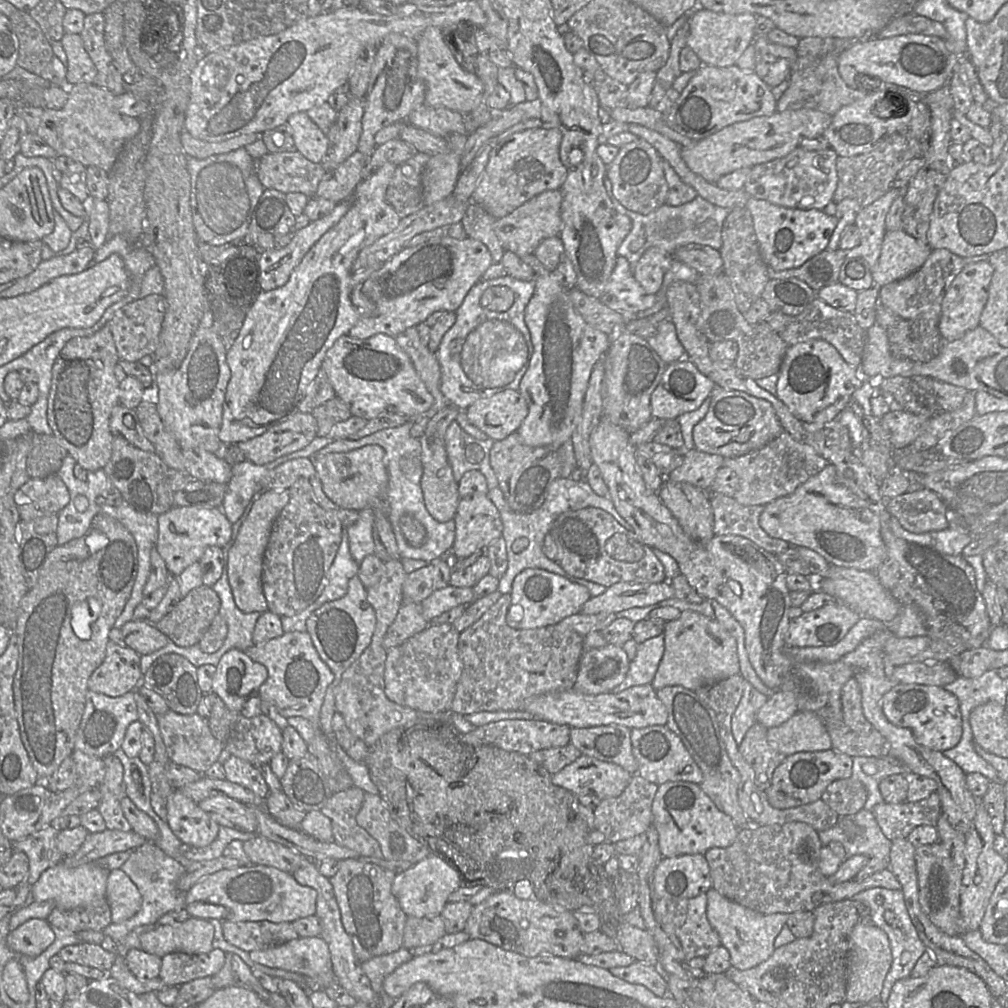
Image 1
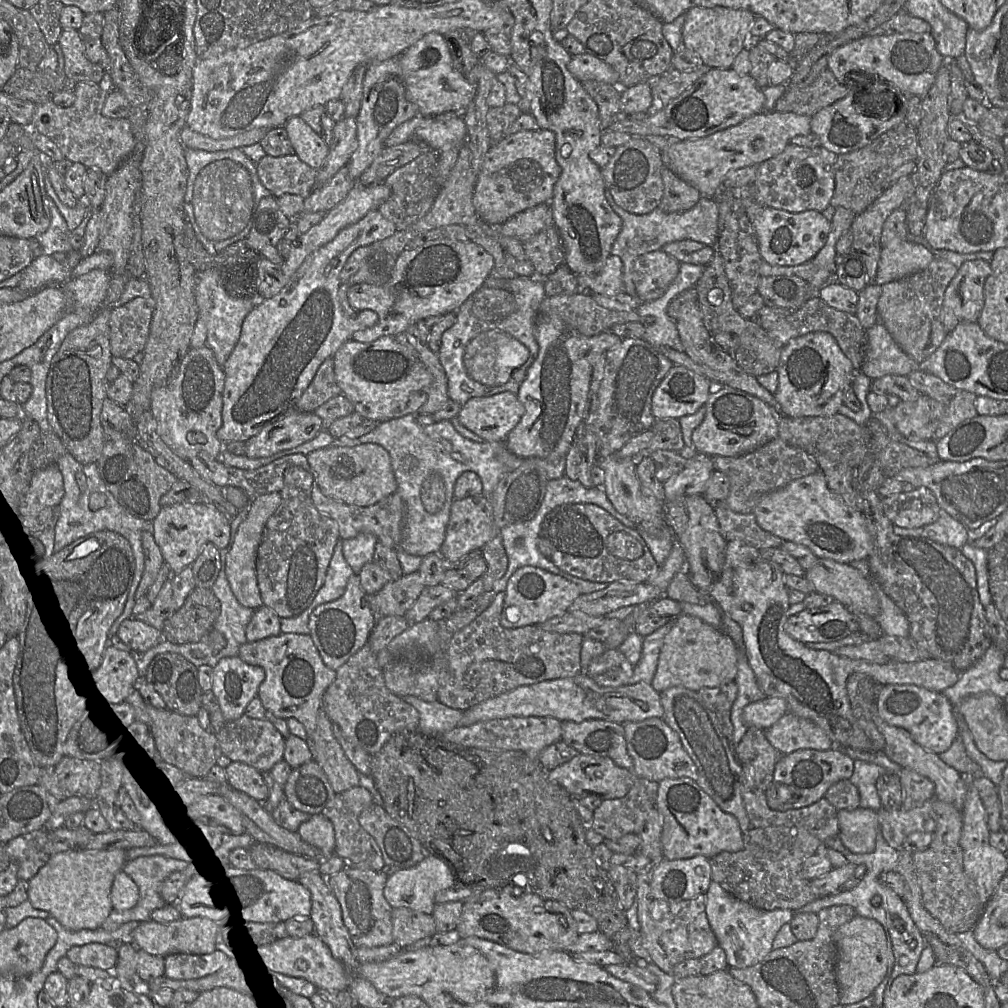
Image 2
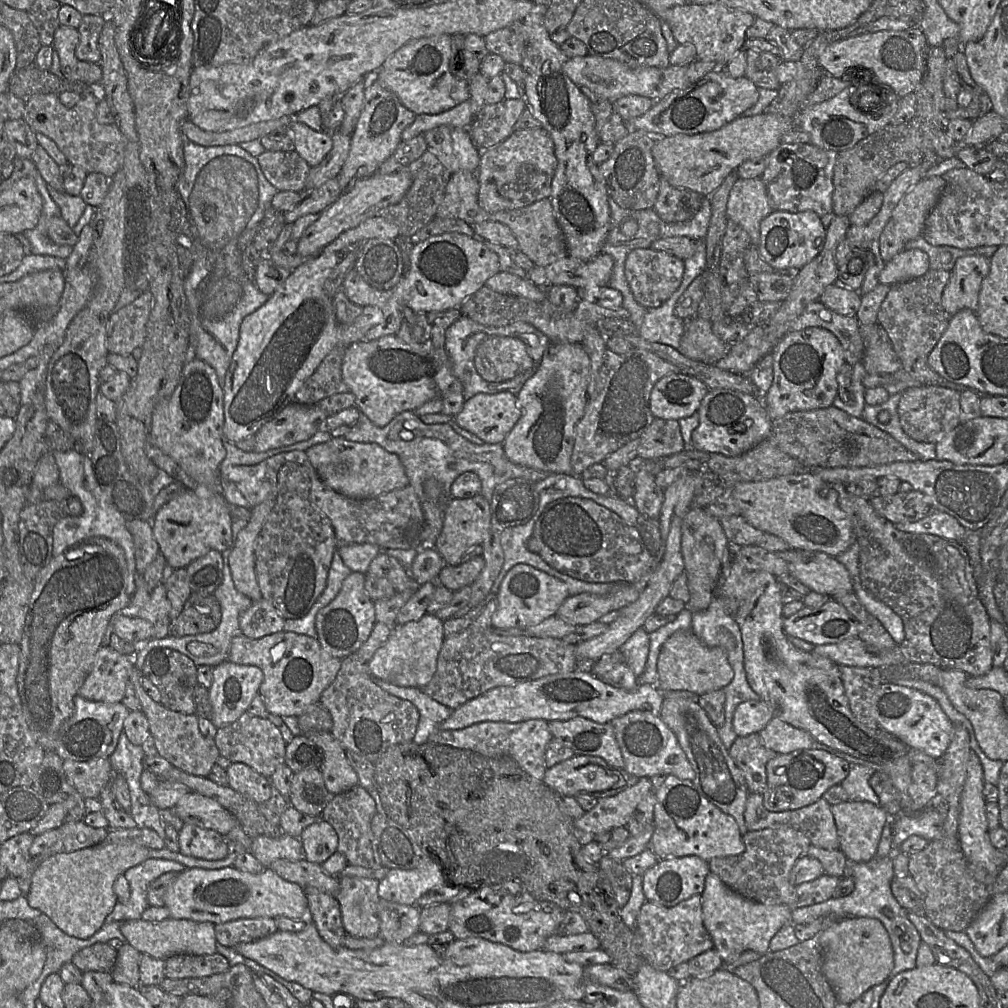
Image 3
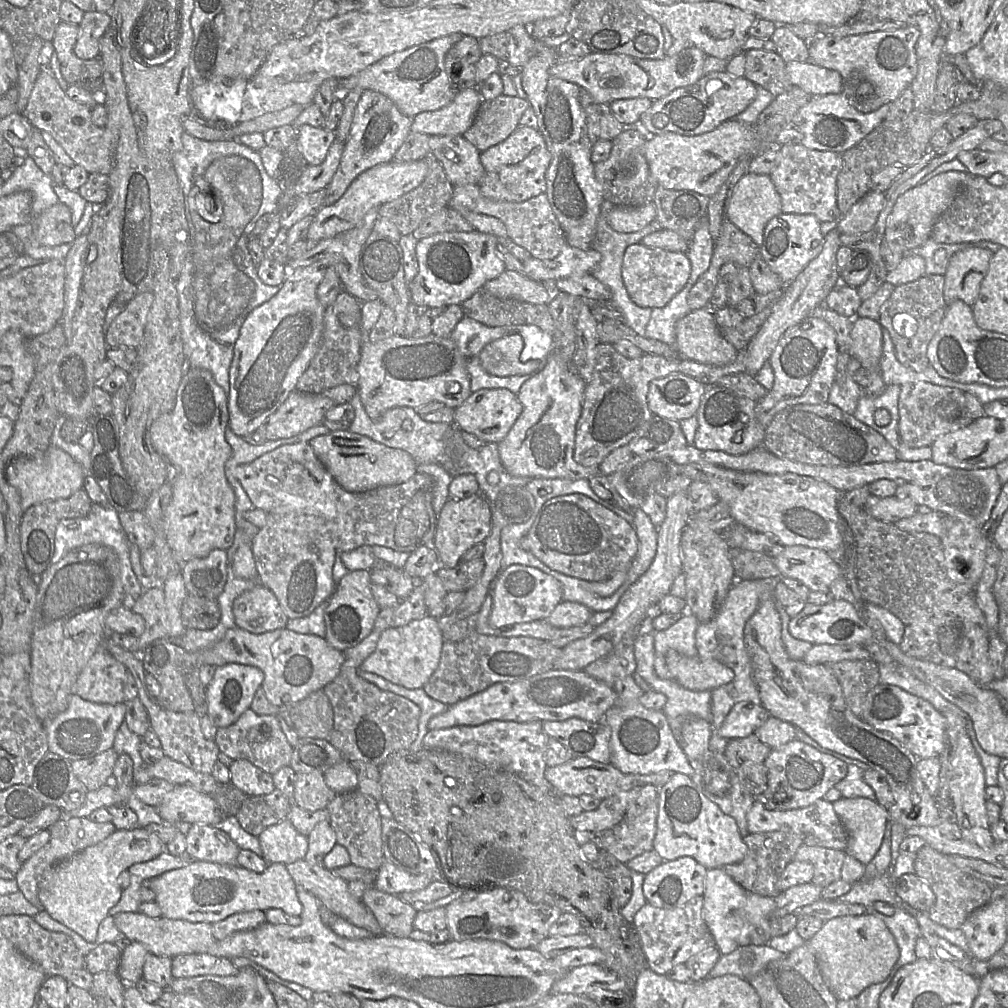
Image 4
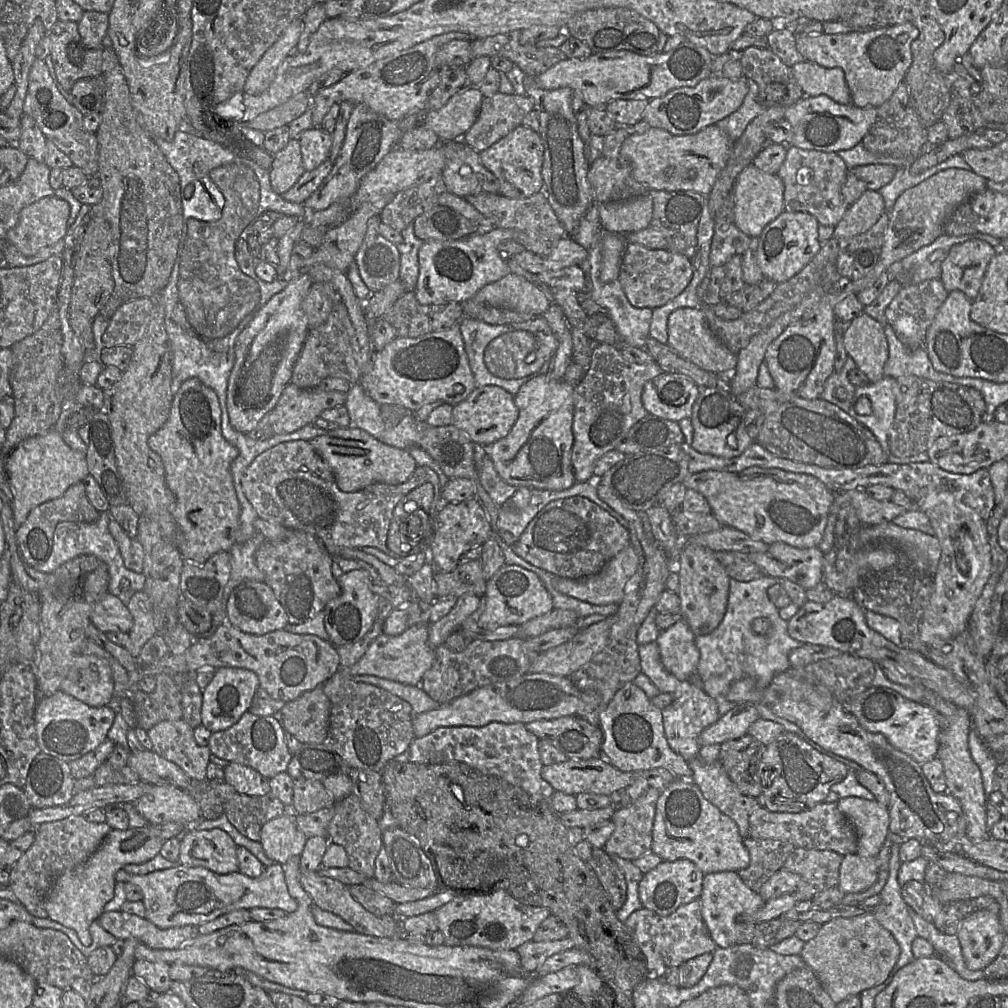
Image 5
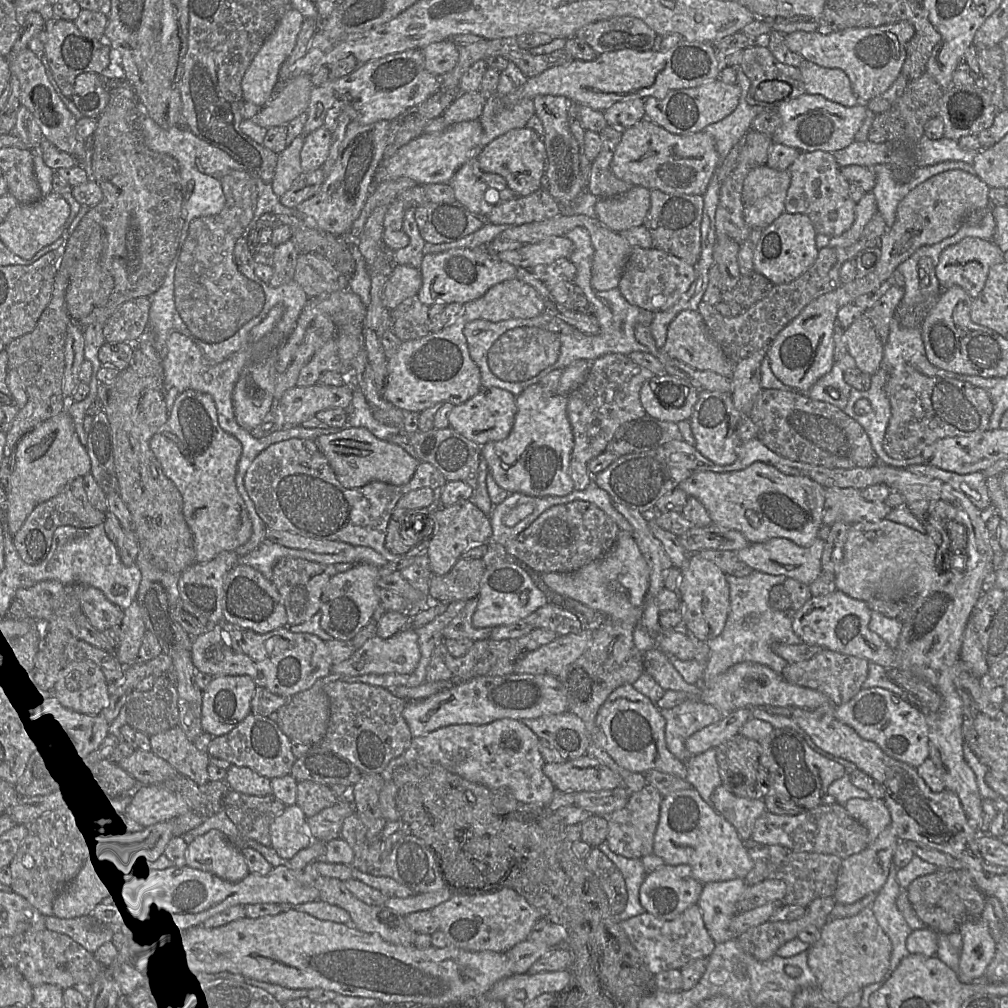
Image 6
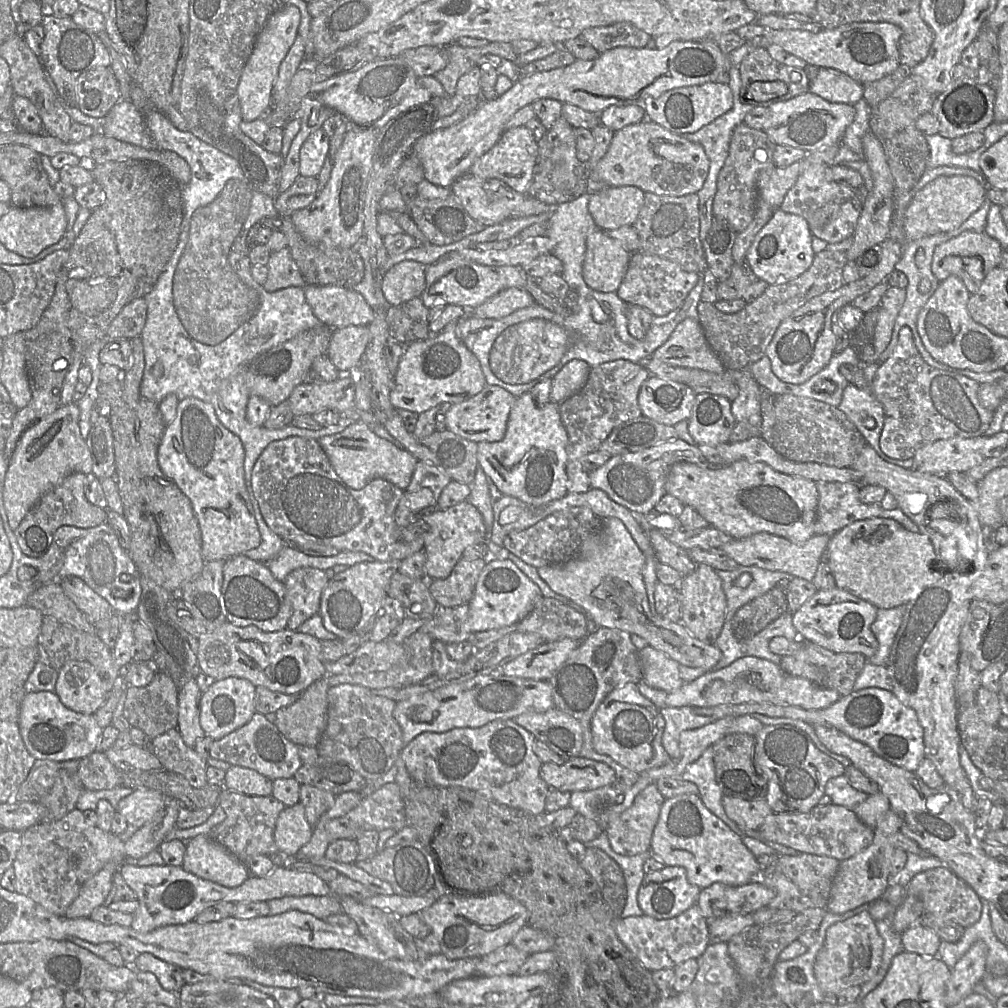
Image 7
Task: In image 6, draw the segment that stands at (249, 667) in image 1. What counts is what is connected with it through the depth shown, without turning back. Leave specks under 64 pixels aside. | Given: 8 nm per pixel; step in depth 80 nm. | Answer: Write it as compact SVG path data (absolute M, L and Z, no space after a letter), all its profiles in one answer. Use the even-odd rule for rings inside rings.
M248 675L214 677L203 690L203 731L216 737L235 728L251 713L251 701L256 686Z

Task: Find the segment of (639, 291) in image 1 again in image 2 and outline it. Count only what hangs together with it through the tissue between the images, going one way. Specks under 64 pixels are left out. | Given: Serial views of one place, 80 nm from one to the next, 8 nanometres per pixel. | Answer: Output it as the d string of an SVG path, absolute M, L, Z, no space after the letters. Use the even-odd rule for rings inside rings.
M610 255L603 269L594 275L576 275L579 289L592 294L614 296L625 293L622 279L623 262L615 255Z

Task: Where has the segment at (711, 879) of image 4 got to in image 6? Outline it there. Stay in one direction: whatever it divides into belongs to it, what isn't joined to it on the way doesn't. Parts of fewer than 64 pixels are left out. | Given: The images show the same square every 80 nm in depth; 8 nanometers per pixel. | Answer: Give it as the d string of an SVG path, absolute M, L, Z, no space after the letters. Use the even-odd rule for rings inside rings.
M742 879L703 885L697 905L705 927L716 944L738 937L731 932L730 922L737 914L736 903L746 887Z

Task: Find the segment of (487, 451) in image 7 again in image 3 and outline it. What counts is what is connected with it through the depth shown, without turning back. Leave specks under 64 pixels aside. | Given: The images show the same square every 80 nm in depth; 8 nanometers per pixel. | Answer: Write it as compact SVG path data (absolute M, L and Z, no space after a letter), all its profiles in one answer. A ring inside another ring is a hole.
M550 342L535 373L517 393L521 417L505 437L502 445L506 457L513 463L546 471L550 474L572 475L571 453L575 428L582 418L587 402L590 358L580 343Z

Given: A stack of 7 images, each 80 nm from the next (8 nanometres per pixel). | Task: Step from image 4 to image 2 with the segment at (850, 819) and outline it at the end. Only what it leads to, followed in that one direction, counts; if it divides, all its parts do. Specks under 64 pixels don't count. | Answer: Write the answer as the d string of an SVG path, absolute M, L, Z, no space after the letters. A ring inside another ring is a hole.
M858 807L837 810L839 837L843 845L855 854L873 852L880 827L878 811Z

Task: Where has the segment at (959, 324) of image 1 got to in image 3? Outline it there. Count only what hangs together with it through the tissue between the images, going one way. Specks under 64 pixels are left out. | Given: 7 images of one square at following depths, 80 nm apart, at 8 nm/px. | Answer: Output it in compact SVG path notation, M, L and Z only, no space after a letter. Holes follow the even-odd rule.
M969 255L956 260L942 294L942 306L948 316L967 308L976 312L983 279L990 271L990 258Z

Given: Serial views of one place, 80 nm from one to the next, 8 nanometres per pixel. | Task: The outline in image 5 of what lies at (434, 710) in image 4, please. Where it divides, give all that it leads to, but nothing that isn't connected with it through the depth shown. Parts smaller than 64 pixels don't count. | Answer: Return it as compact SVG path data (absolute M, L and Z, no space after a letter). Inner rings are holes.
M373 675L353 676L355 682L363 682L382 688L406 701L413 709L413 715L438 708L439 703L433 700L421 687L398 683Z

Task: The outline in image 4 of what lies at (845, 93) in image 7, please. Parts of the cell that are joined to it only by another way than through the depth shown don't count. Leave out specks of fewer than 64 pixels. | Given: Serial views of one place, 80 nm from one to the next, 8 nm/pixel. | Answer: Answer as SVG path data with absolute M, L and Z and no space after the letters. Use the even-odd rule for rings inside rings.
M811 61L786 63L786 72L793 86L798 86L812 96L838 94L843 90L841 74Z

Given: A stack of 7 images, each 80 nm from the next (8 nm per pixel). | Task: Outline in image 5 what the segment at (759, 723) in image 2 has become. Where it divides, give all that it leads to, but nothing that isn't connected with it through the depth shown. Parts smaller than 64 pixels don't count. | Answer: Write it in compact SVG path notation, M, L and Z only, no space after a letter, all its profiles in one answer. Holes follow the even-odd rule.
M754 704L735 705L700 733L698 744L700 747L713 744L721 745L726 741L741 738L747 734L749 726L759 718Z

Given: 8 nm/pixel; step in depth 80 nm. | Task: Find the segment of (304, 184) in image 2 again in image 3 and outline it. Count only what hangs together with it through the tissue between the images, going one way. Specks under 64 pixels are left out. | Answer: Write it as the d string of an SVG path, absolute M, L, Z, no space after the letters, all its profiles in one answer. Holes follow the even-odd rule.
M265 150L257 159L264 176L278 192L305 190L310 166L295 151Z

